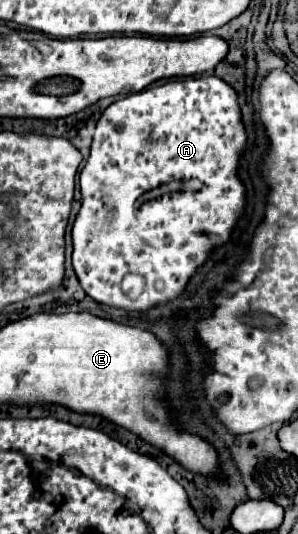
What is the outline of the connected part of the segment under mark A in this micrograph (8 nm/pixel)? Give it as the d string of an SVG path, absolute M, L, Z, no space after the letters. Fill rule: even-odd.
M217 76L169 80L113 102L97 122L91 156L79 174L81 208L73 222L73 268L83 290L99 304L125 310L149 310L177 298L209 252L229 240L243 212L245 188L237 176L237 162L245 142L237 94ZM191 178L201 180L203 188L145 200L145 194L161 184ZM129 272L145 278L145 290L135 300L121 290L121 280Z

